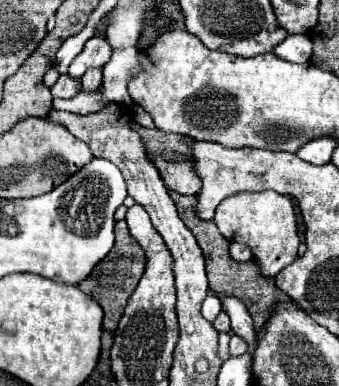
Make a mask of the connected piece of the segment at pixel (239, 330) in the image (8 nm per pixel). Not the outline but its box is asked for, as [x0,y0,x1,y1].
[219,296,257,356]

